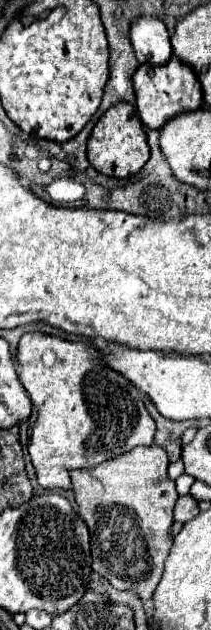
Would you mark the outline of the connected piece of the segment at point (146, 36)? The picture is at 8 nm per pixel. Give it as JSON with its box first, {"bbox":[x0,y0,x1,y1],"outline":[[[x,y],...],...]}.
{"bbox":[131,17,171,67],"outline":[[[141,17],[131,25],[131,45],[141,65],[159,67],[171,59],[171,37],[163,21]]]}

